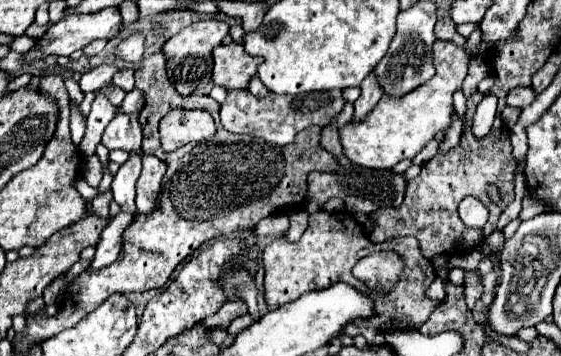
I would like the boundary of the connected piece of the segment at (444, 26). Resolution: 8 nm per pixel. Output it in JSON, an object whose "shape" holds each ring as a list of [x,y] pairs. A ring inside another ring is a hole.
{"shape":[[[443,17],[443,19],[437,21],[437,25],[435,25],[435,35],[437,35],[437,39],[449,39],[449,41],[453,41],[453,43],[459,45],[459,47],[463,47],[467,41],[465,37],[461,37],[461,35],[455,31],[455,23],[453,23],[451,17]]]}

